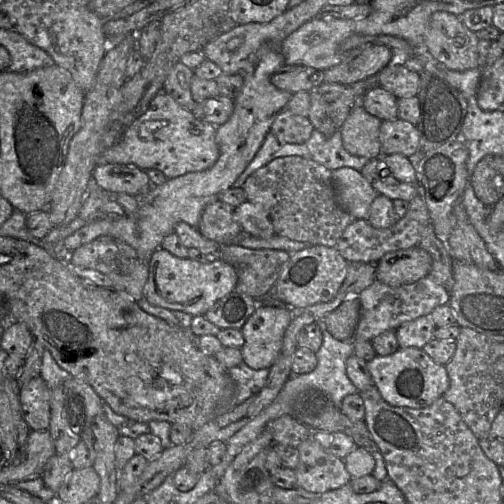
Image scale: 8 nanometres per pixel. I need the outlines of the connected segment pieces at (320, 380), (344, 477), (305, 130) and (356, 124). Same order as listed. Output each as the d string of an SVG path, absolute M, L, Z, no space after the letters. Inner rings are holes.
M323 320L317 322L323 335L321 348L315 353L318 359L317 367L308 374L292 375L285 383L279 395L282 399L294 400L296 395L307 388L316 388L326 393L335 406L340 409L343 399L347 395L359 393L346 373L346 361L354 354L352 340L335 339L326 329Z
M309 438L298 447L299 462L294 469L297 487L323 493L348 485L352 477L344 459L328 453L316 440Z
M287 107L276 115L271 130L287 143L303 144L315 128L307 117L295 114Z
M363 107L352 110L349 117L338 129L342 135L344 148L352 155L375 159L382 156L379 132L382 120L369 114Z

